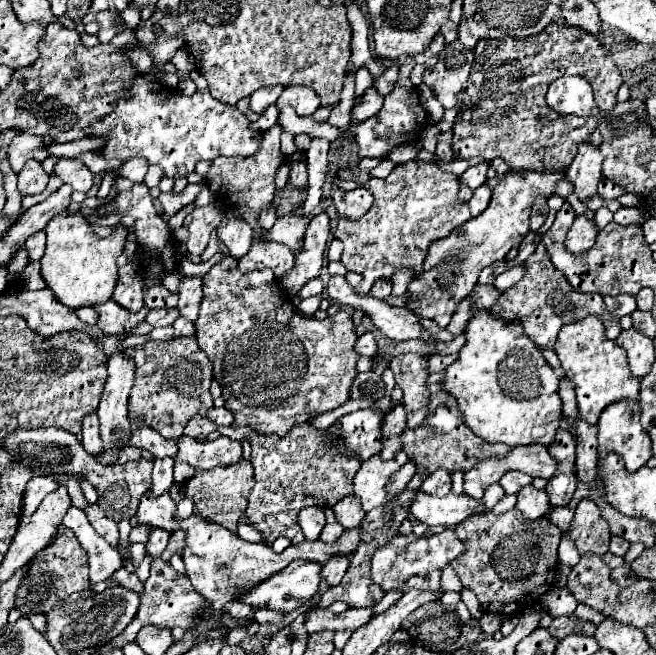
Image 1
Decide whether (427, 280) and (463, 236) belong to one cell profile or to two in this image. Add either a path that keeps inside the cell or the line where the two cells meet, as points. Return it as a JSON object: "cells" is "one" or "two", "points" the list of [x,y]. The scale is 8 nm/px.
{"cells":"one","points":[[433,273]]}

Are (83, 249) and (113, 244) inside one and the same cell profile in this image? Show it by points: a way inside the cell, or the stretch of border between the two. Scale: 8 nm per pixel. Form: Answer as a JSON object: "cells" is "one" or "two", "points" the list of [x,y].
{"cells":"one","points":[[98,246]]}

